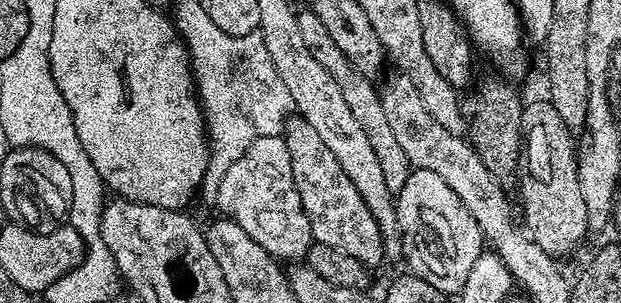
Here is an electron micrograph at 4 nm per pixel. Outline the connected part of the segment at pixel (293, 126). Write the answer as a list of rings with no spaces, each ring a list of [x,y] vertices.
[[[300,116],[290,117],[285,123],[283,137],[287,152],[291,152],[291,172],[295,176],[295,188],[299,192],[303,212],[307,212],[307,220],[311,220],[314,243],[339,248],[339,252],[355,256],[355,260],[370,268],[376,268],[381,261],[386,261],[385,238],[379,224],[375,216],[371,216],[371,208],[363,204],[359,188],[351,184],[351,176],[343,172],[343,164],[335,160],[335,152],[323,144],[315,128],[311,128],[311,124]]]

